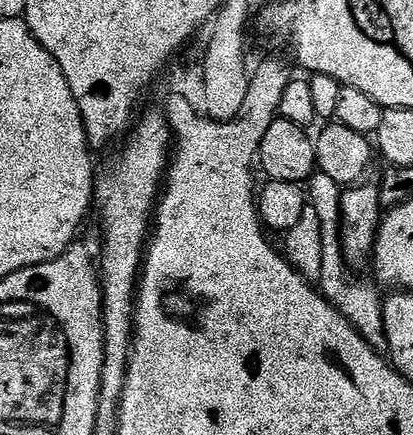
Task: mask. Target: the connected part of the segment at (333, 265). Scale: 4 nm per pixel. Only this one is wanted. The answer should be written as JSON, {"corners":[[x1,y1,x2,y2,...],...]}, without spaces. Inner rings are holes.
{"corners":[[317,172,312,175,306,193,314,212,318,212,318,220,322,220,322,276,318,283,320,293,358,331,362,340,366,340,366,344,370,344,372,350,387,351,388,341,382,320,382,308,384,307,382,294,379,294,368,282,351,282,348,279,350,267,344,261,344,254,340,250,341,186,334,180,330,180,330,176]]}

